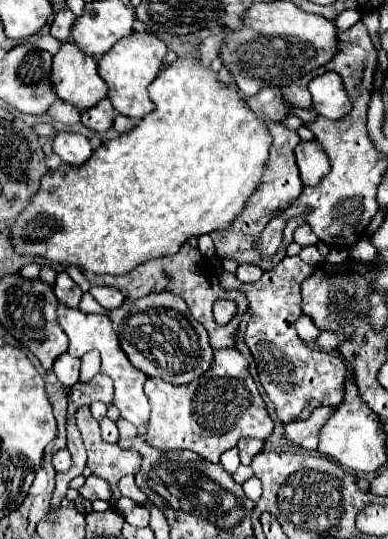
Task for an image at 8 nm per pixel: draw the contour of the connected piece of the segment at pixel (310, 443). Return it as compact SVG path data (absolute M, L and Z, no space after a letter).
M316 407L316 411L312 411L312 415L306 421L294 421L294 423L284 425L286 437L292 443L296 443L308 451L316 449L318 447L318 433L324 427L324 423L328 421L332 411L334 411L334 407Z

